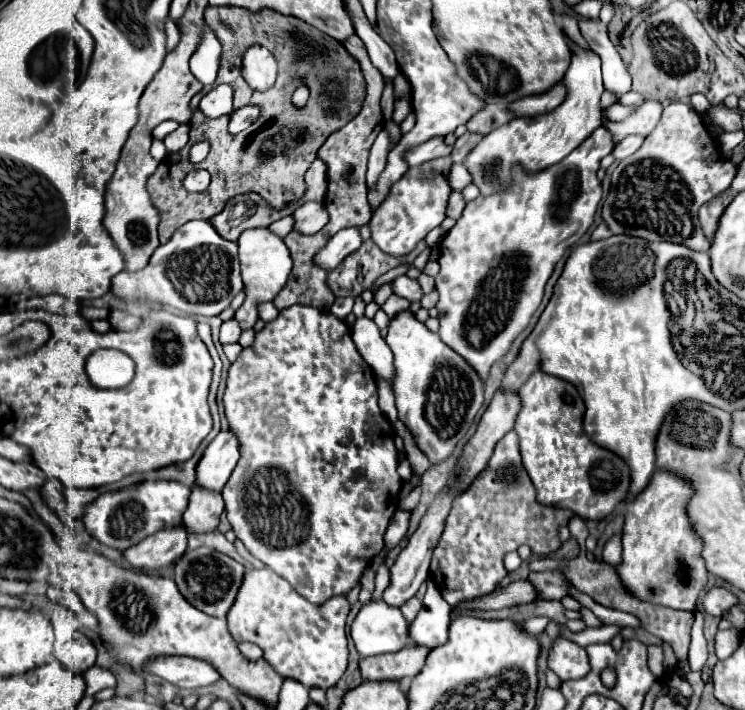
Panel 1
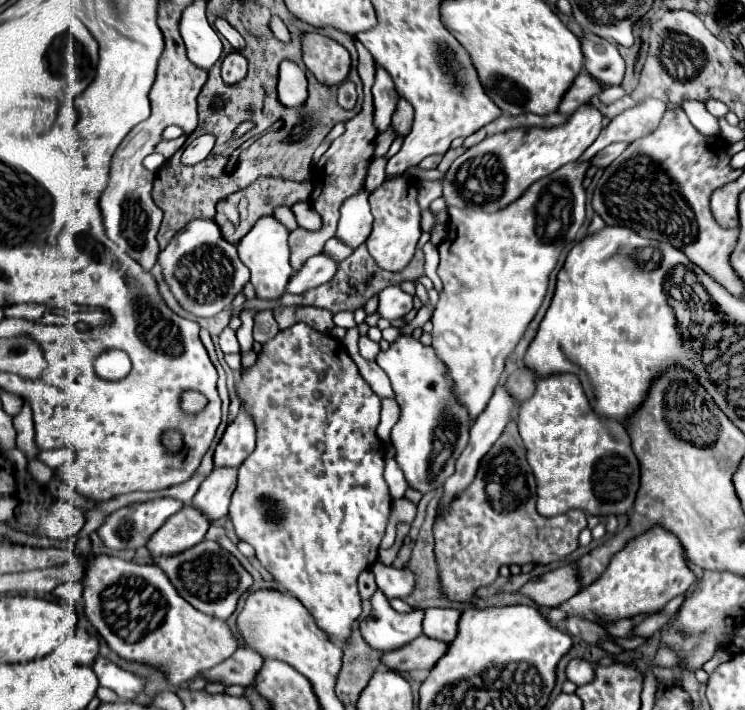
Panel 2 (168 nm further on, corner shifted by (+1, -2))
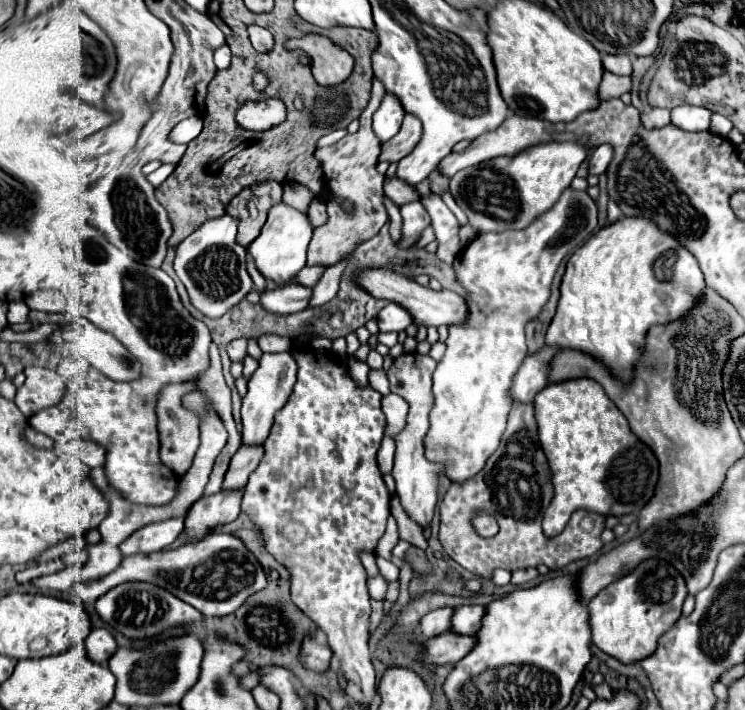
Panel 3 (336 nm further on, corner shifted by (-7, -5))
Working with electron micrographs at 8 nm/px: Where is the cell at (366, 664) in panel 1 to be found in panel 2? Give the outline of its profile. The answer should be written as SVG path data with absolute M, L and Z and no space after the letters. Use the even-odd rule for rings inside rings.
M427 636L415 638L409 646L385 652L381 656L381 664L395 672L411 672L411 670L431 670L433 664L445 654L447 644L439 640L429 640Z

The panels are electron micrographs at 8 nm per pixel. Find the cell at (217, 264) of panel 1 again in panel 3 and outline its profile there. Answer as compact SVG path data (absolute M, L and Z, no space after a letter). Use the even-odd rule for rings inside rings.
M221 215L205 221L177 247L177 277L185 285L193 307L207 317L221 317L229 307L237 305L253 289L253 281L245 269L245 249L237 243L235 237L237 219L231 215Z

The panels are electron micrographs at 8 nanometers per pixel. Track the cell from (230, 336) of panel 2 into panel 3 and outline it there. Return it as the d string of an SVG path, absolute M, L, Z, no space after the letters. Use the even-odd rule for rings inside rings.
M235 339L227 347L227 355L229 355L231 361L243 361L245 353L247 353L247 341L245 339Z

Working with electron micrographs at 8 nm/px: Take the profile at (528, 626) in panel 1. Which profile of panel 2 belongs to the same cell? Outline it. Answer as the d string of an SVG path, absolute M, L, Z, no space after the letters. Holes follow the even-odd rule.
M655 524L647 528L643 534L629 540L629 544L613 556L611 564L599 576L599 580L593 582L593 586L577 592L559 608L551 608L545 618L553 626L557 626L565 616L579 614L595 622L601 620L601 624L605 624L619 618L631 618L635 614L657 612L671 598L691 592L695 584L695 574L689 566L691 566L689 558L685 556L679 538L673 532L665 530L663 526Z

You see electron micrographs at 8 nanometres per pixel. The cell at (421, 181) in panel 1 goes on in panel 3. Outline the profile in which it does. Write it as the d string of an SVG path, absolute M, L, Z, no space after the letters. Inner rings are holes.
M413 201L413 203L405 203L401 207L401 217L403 217L403 239L399 243L399 247L413 247L419 233L429 227L431 219L425 211L425 207L421 205L421 201Z

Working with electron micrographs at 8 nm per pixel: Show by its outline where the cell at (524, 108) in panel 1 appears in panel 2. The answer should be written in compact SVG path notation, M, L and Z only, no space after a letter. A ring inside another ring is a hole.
M581 72L581 74L573 80L573 84L571 84L569 90L565 92L565 96L561 98L561 104L559 104L557 112L563 114L563 116L571 116L581 104L589 102L589 100L591 100L593 96L597 96L599 92L601 92L599 84L597 84L593 78L589 78L587 72Z

